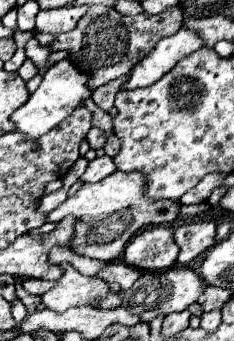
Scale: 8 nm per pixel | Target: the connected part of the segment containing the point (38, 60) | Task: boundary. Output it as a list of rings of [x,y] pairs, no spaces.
[[[30,38],[30,42],[26,44],[26,56],[36,64],[40,74],[44,74],[48,70],[48,54],[50,52],[46,48],[42,48],[36,38]]]

